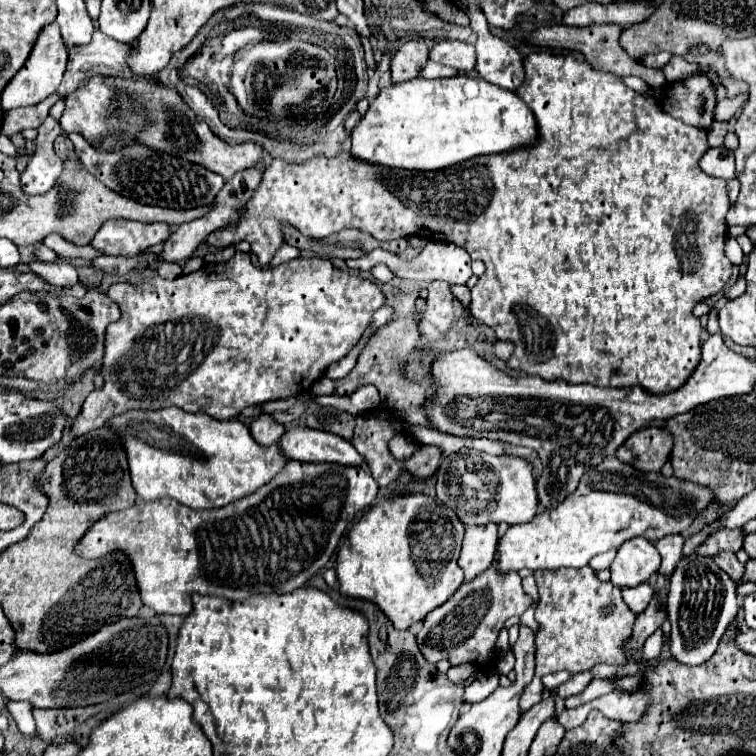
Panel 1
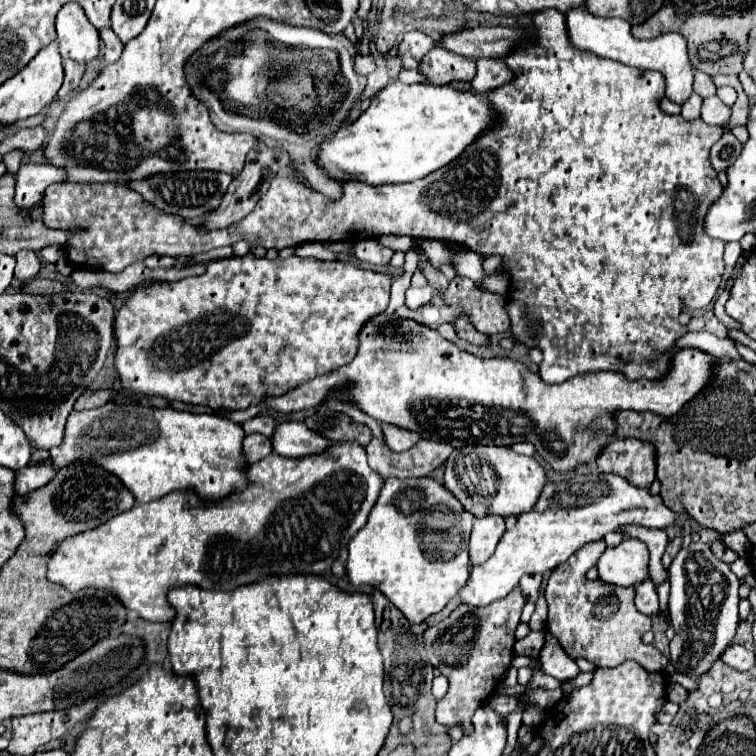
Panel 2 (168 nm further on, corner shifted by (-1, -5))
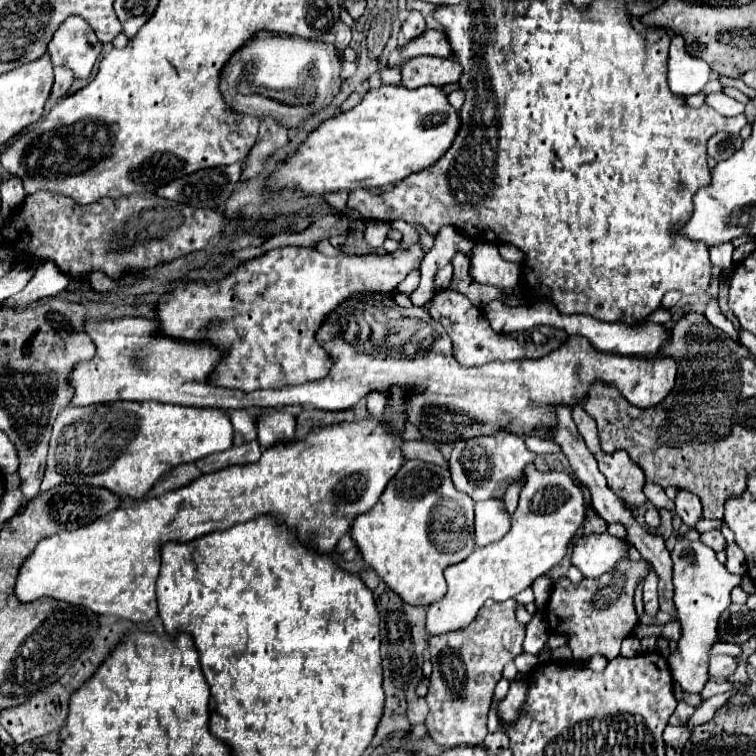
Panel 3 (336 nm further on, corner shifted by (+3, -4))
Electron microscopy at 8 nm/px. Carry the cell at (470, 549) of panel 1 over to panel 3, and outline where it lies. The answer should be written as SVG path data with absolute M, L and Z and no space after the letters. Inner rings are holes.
M489 500L475 504L475 544L487 546L501 540L511 526L511 518L505 512L503 502Z

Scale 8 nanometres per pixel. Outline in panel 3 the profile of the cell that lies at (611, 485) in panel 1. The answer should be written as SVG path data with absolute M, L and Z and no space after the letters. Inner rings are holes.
M533 472L531 478L533 480L527 480L521 490L519 506L511 518L511 530L499 542L475 548L467 560L445 570L447 594L441 602L427 608L429 634L465 628L487 598L497 602L515 598L535 578L543 576L565 558L571 540L587 520L589 502L581 484L565 472Z

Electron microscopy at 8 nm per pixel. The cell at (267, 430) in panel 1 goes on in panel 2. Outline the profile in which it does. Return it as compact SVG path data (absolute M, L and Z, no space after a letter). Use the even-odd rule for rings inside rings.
M253 433L253 435L247 435L243 439L243 457L245 457L245 461L249 465L261 461L271 451L273 451L273 447L271 447L271 439L269 437L263 437L259 433Z

